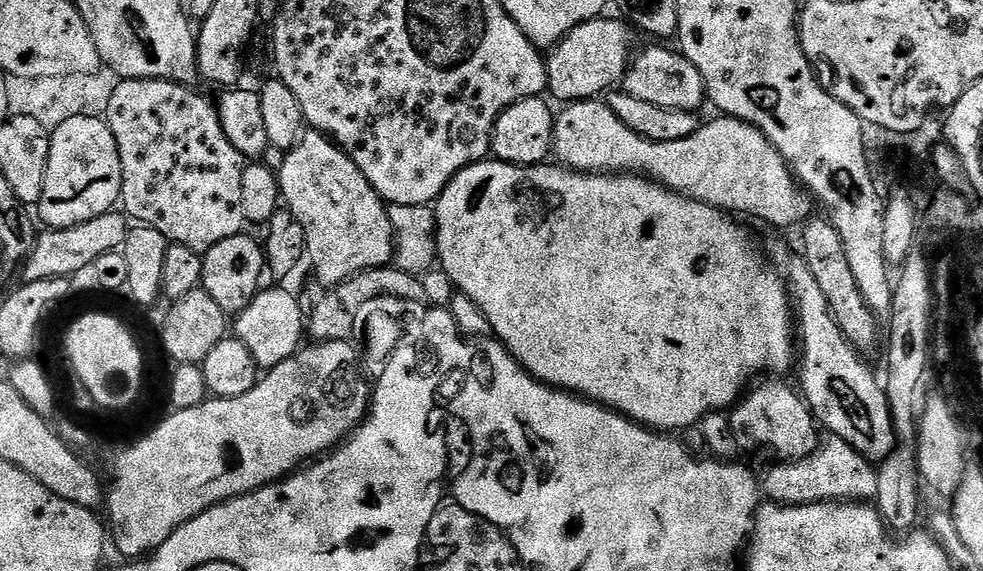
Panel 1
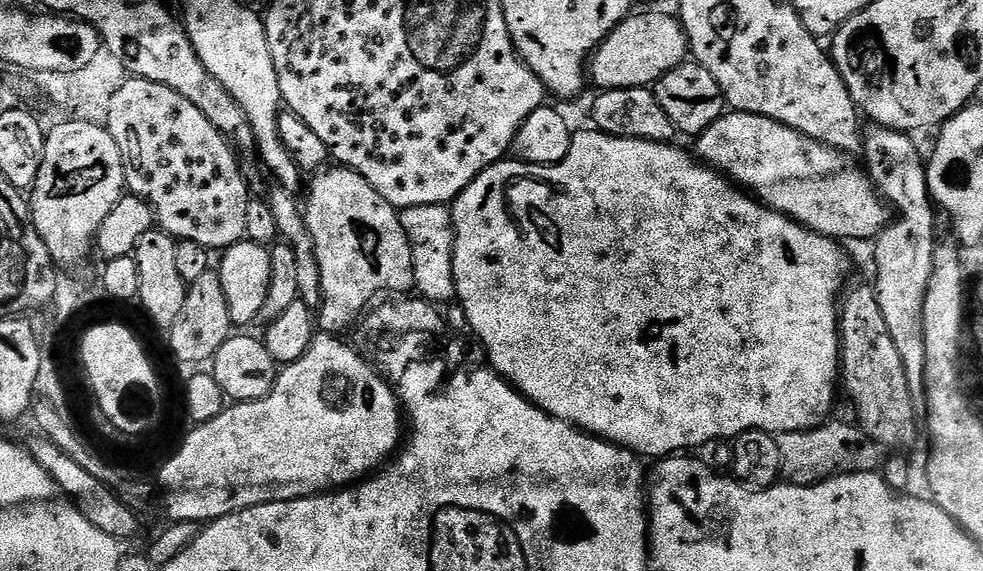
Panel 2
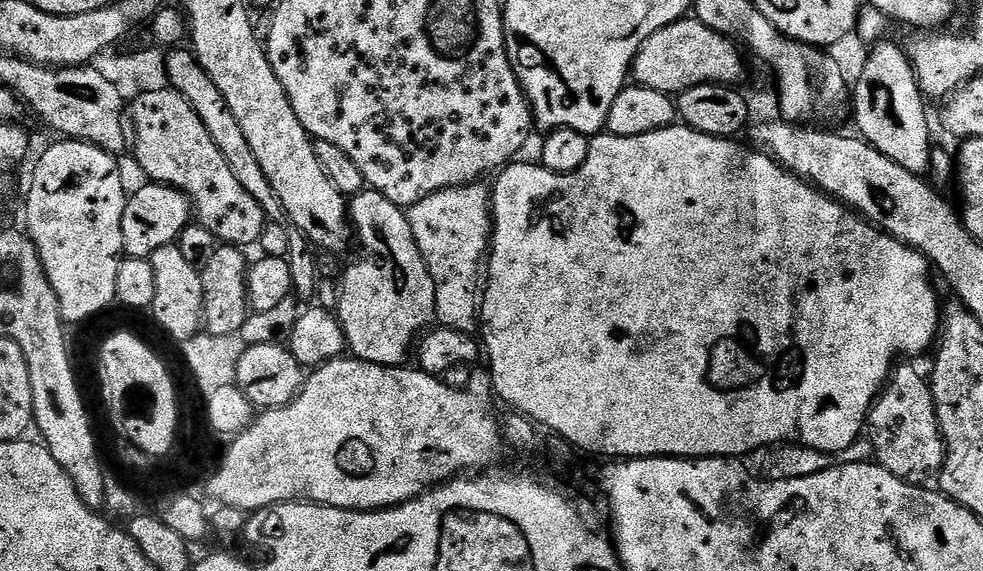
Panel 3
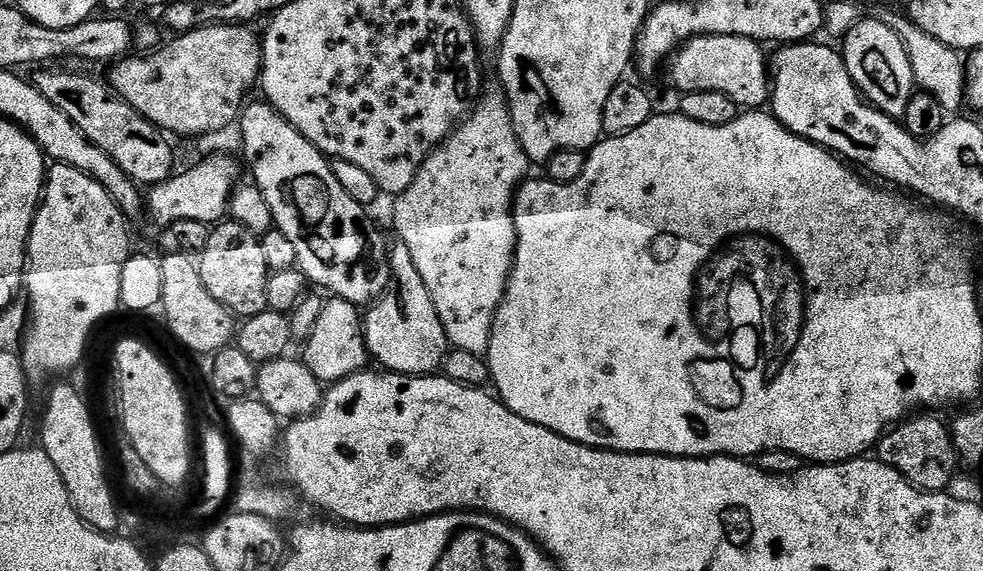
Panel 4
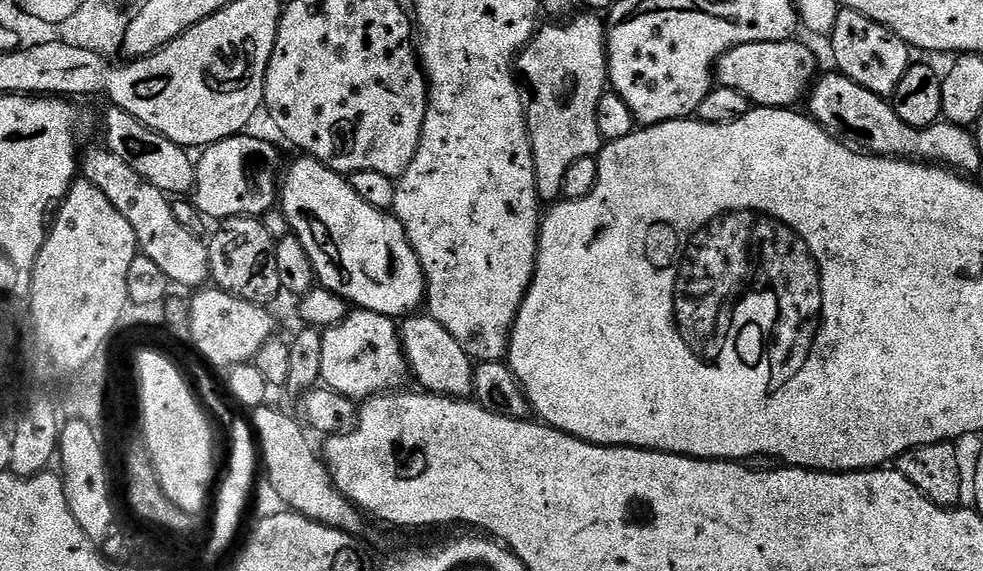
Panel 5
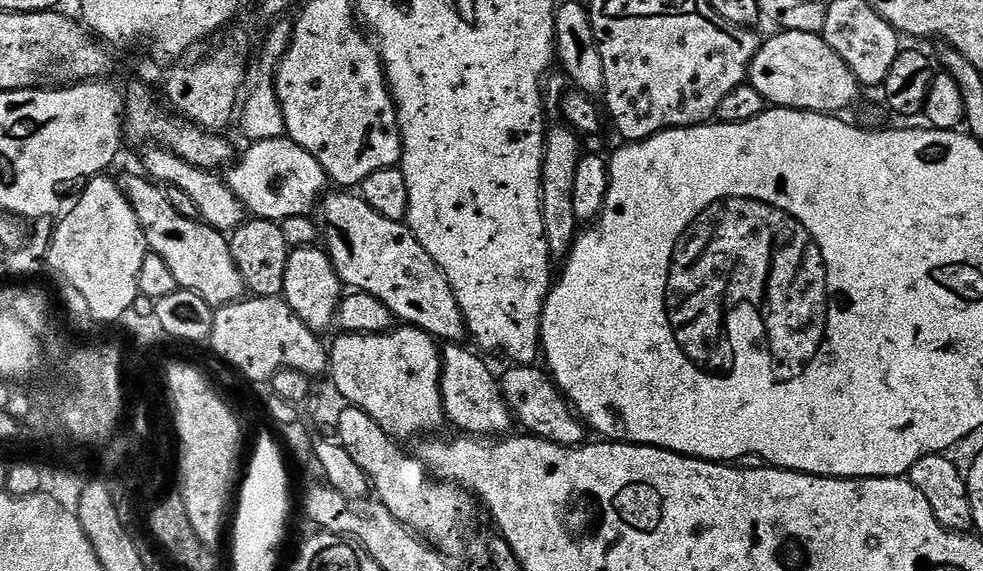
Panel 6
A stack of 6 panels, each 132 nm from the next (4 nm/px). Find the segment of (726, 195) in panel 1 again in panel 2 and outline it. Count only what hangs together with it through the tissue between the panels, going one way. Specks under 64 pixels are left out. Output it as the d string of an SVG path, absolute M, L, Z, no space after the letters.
M735 110L729 111L727 114L720 116L718 122L714 122L708 129L695 137L694 152L701 161L707 163L708 167L716 169L721 174L726 174L728 179L733 184L739 186L743 191L751 194L755 199L759 200L766 208L773 208L776 212L780 212L783 216L790 217L791 220L797 220L804 228L814 230L823 236L829 236L831 240L838 240L841 242L849 242L848 240L868 240L868 242L875 241L876 237L888 227L890 223L890 208L882 199L876 187L872 185L872 179L868 176L867 171L859 163L855 164L853 157L846 152L839 152L837 148L826 146L822 142L818 142L814 138L810 138L806 134L802 134L798 130L794 130L790 126L778 123L777 120L771 120L765 116L758 114L750 114L749 112L738 112Z

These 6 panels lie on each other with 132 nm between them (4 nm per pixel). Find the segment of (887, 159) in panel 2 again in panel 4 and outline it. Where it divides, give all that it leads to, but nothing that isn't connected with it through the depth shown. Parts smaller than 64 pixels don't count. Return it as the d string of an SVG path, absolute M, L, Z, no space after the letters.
M862 18L844 36L842 55L846 70L850 70L852 80L860 89L861 96L880 112L888 116L902 118L906 114L907 104L914 95L914 73L908 51L904 43L878 18Z

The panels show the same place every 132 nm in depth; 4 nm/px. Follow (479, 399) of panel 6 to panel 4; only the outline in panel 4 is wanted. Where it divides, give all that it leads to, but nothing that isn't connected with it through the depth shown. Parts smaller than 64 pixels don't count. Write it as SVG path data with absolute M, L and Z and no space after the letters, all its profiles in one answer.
M396 242L390 248L392 283L387 292L363 313L364 341L368 355L381 369L400 372L403 376L430 376L441 371L450 345L448 335L434 310L434 298L410 258L410 250Z

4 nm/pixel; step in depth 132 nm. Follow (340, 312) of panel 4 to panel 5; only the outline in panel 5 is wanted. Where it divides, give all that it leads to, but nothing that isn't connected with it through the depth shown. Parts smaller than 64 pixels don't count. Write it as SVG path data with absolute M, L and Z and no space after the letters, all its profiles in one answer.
M352 310L342 323L325 328L322 333L320 379L332 391L353 402L363 402L405 387L404 379L409 379L410 369L404 356L400 328L393 317Z

